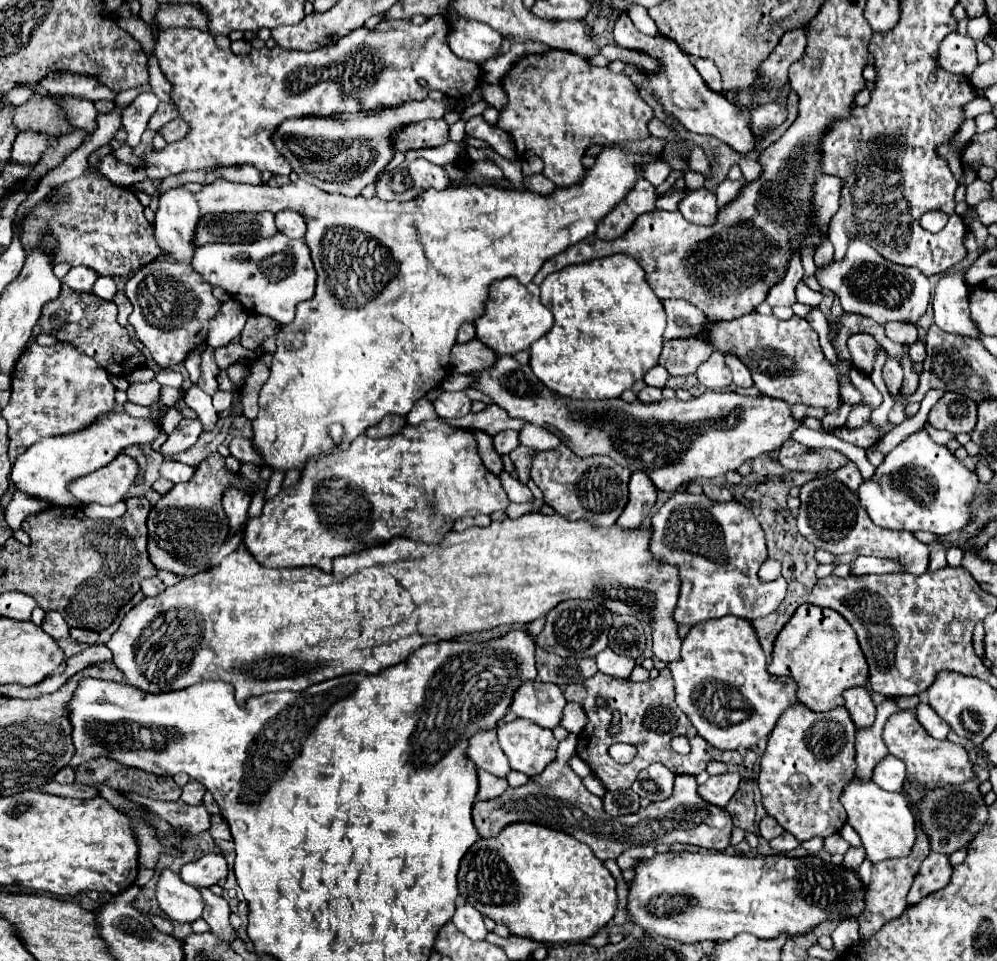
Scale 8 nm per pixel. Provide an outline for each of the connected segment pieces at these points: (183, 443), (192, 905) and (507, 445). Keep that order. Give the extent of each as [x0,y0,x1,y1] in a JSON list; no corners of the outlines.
[[161,418,203,460],[157,870,203,924],[493,430,519,454]]

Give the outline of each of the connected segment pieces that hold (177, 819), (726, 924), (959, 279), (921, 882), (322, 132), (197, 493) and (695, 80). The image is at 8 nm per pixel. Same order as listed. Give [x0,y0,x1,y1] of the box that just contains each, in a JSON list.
[[141,798,209,834],[627,852,863,942],[933,272,979,338],[907,852,953,906],[273,98,449,196],[149,452,253,576],[615,14,767,156]]

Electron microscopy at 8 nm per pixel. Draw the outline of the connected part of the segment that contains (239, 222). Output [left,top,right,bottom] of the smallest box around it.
[195,212,277,246]

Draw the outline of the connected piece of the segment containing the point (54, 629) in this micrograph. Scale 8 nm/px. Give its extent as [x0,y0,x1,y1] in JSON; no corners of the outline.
[41,612,69,638]

